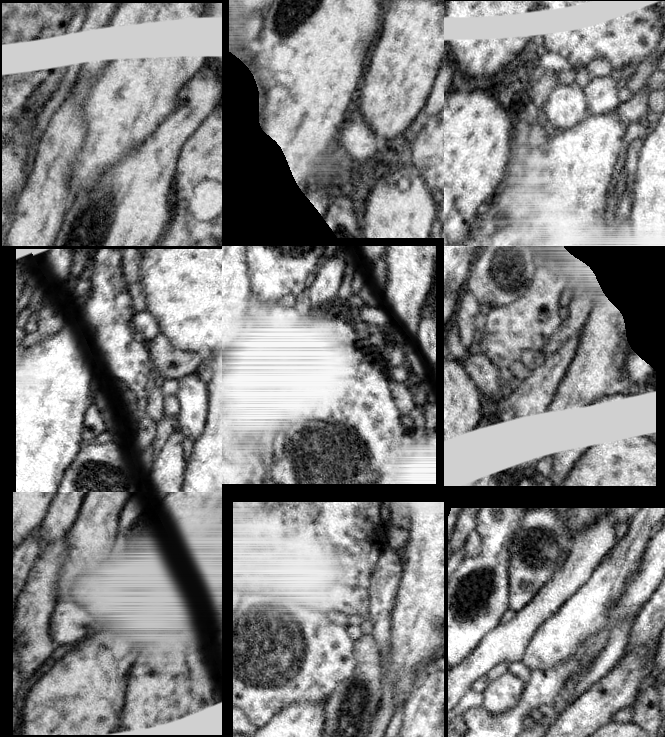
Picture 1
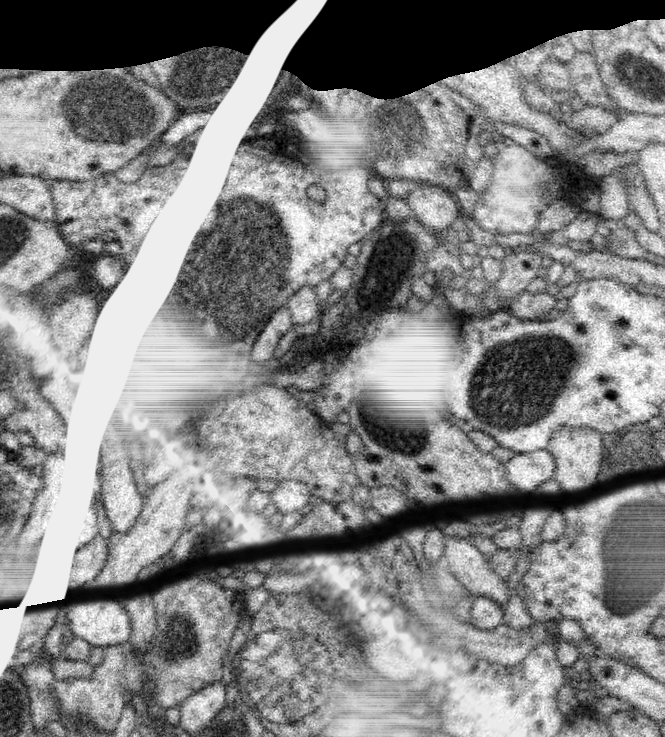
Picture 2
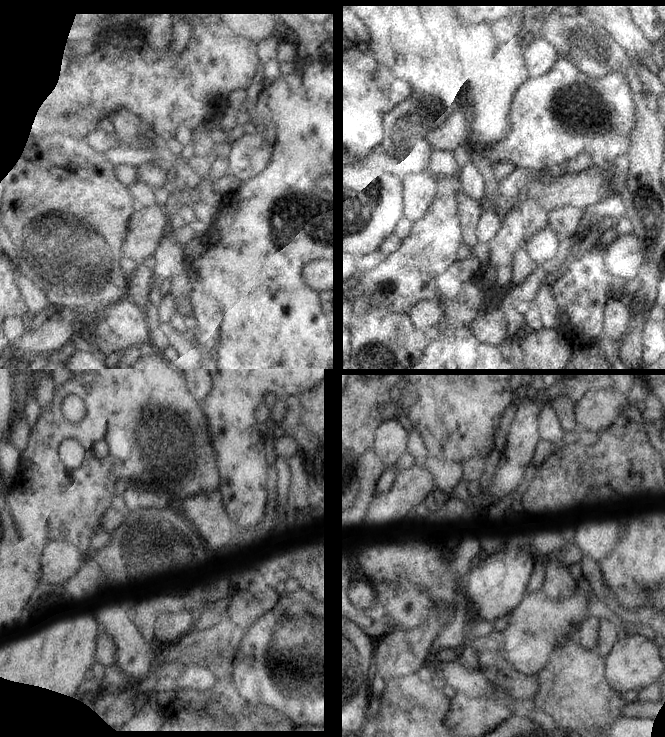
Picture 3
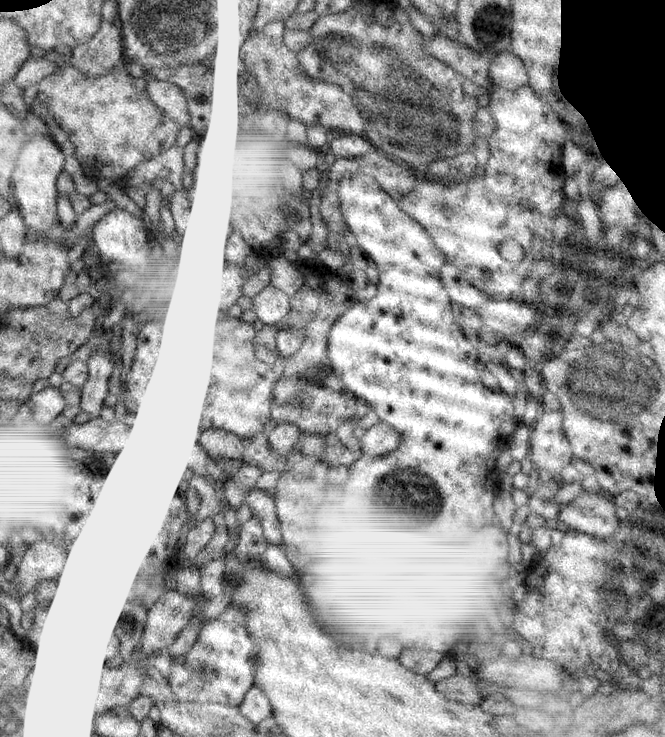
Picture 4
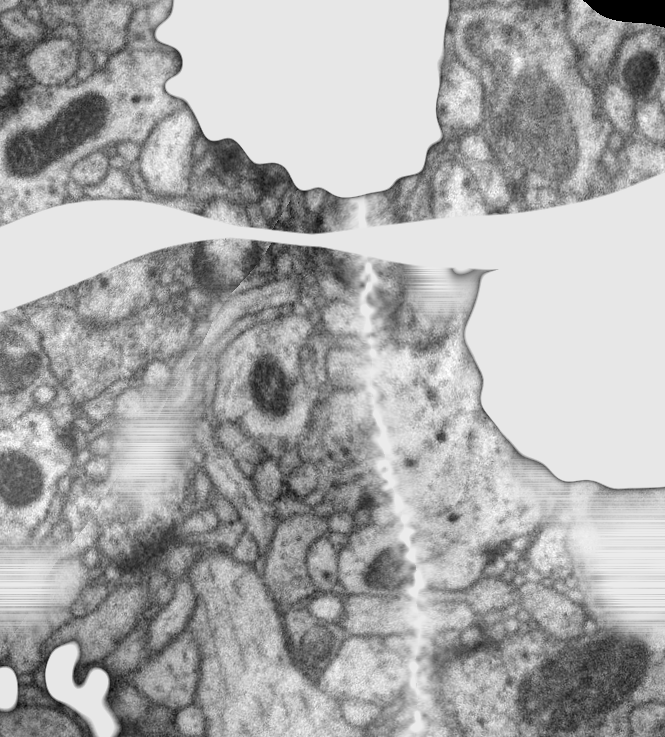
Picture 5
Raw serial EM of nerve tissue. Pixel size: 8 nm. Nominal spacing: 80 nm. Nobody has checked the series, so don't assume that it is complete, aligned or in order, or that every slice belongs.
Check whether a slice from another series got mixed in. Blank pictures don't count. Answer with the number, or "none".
1

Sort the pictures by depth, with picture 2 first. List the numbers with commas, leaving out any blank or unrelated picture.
2, 3, 4, 5

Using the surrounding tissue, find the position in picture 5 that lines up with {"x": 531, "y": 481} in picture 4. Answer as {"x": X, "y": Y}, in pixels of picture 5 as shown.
{"x": 519, "y": 574}

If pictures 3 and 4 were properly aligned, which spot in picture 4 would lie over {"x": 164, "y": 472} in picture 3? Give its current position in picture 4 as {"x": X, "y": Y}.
{"x": 445, "y": 190}

